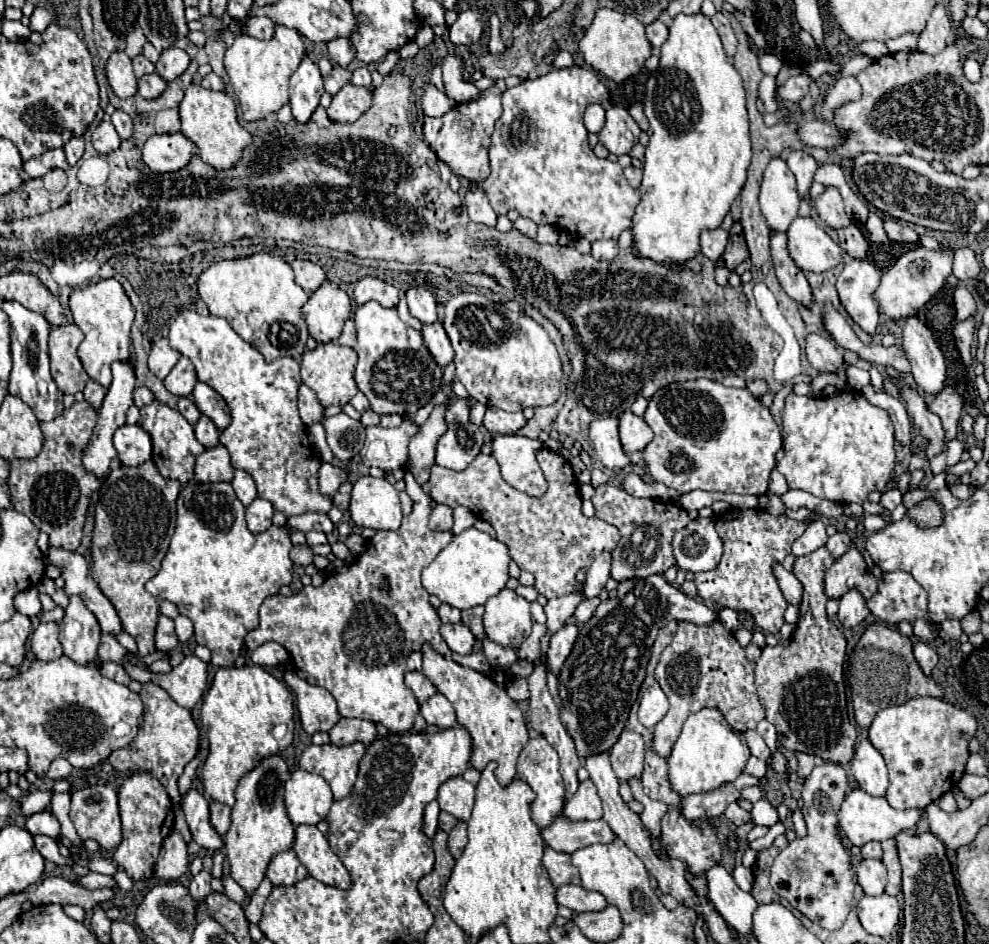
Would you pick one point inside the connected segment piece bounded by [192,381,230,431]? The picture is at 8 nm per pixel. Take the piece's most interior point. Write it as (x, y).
(207, 400)

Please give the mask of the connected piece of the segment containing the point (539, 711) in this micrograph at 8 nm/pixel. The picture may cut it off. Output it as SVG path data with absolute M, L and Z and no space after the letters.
M536 663L534 665L534 671L530 673L528 677L528 687L530 687L530 705L528 705L528 711L526 711L526 721L530 723L530 727L534 731L538 731L560 755L560 773L564 777L564 785L566 785L566 797L572 797L572 793L576 793L578 789L578 779L576 779L576 771L578 767L582 765L582 759L578 757L576 753L576 747L574 747L574 739L568 735L568 729L564 727L562 719L560 719L560 709L558 705L554 703L550 691L548 691L548 685L546 685L546 675L548 675L548 665L546 663Z

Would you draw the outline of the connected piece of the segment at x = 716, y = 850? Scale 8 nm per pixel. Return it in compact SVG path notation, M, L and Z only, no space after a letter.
M668 809L662 817L660 843L670 857L684 861L692 875L704 875L720 861L720 845L712 825L708 821L690 823L678 809Z

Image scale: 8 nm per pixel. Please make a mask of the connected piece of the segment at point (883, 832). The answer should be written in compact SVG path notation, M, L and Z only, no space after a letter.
M854 789L848 793L848 797L842 801L840 813L838 813L838 827L842 829L844 837L850 839L852 845L862 847L868 841L886 841L896 837L900 831L908 831L912 827L916 827L918 819L920 819L918 809L908 809L908 811L896 811L894 807L888 805L886 799L882 797L872 797L868 793L864 793L862 789Z

